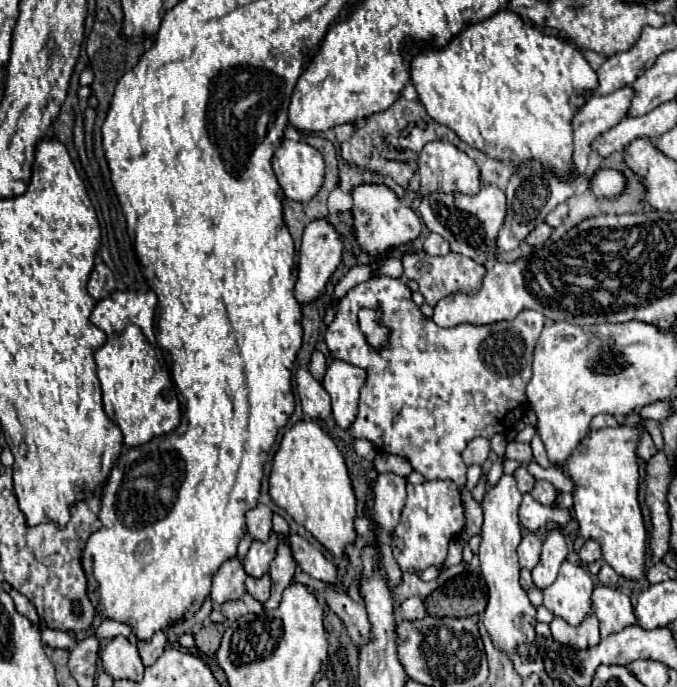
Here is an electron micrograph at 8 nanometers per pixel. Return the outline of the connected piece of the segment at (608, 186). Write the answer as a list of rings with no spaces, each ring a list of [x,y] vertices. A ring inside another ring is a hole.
[[[602,168],[602,170],[596,170],[592,176],[588,176],[590,184],[592,184],[592,194],[596,198],[616,198],[624,192],[624,186],[626,186],[626,178],[622,172],[618,170],[612,170],[612,168]]]

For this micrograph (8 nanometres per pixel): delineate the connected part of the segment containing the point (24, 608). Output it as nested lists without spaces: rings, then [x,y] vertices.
[[[10,590],[8,594],[10,594],[10,598],[14,600],[14,606],[16,606],[16,610],[18,610],[22,616],[26,616],[28,620],[38,620],[36,610],[34,610],[34,606],[30,604],[30,600],[28,600],[26,596],[22,596],[18,590]]]

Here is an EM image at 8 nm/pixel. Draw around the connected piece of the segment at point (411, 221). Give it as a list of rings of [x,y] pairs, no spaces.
[[[360,184],[354,186],[350,192],[354,206],[350,210],[352,214],[352,226],[358,248],[368,256],[378,256],[386,252],[388,248],[408,244],[418,238],[422,230],[422,220],[414,210],[402,204],[402,200],[384,184]]]

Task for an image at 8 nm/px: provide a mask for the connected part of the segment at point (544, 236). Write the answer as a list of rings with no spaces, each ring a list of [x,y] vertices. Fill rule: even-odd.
[[[548,224],[536,226],[536,228],[534,228],[534,230],[528,234],[528,238],[526,238],[526,244],[530,244],[530,246],[544,244],[544,242],[550,238],[550,232],[552,232],[552,228],[550,228]]]

